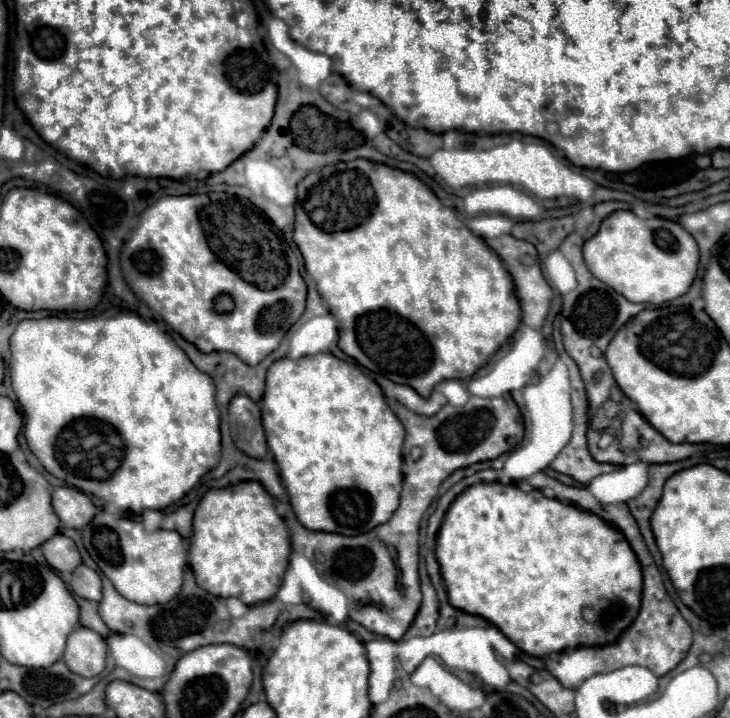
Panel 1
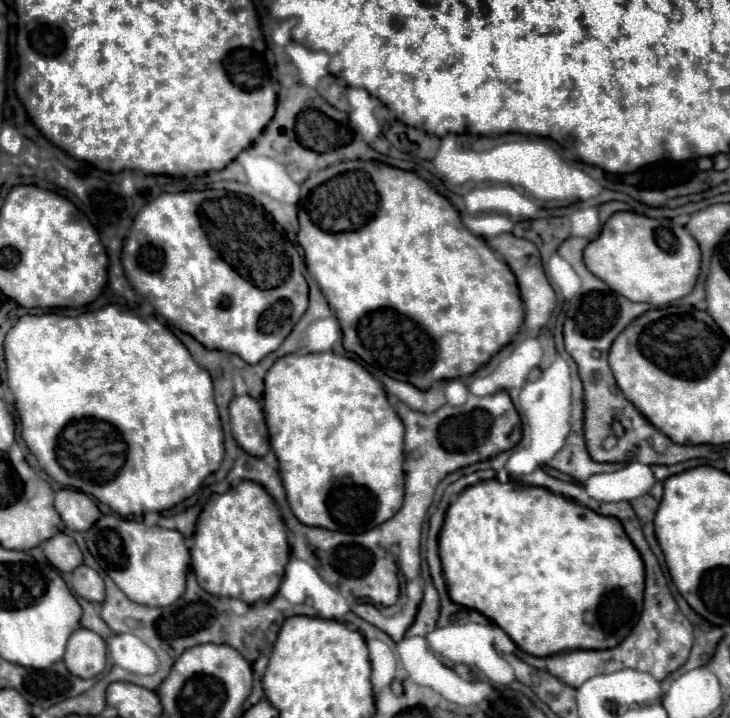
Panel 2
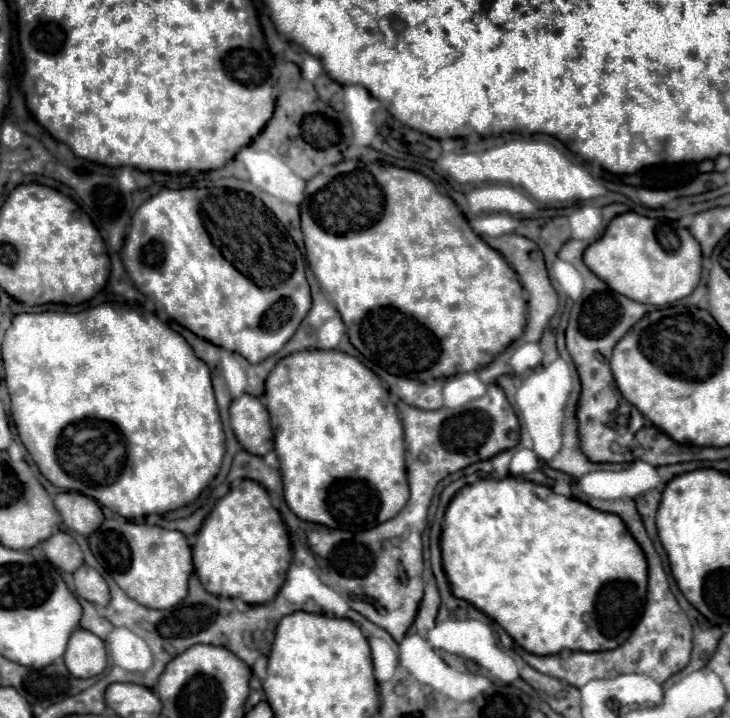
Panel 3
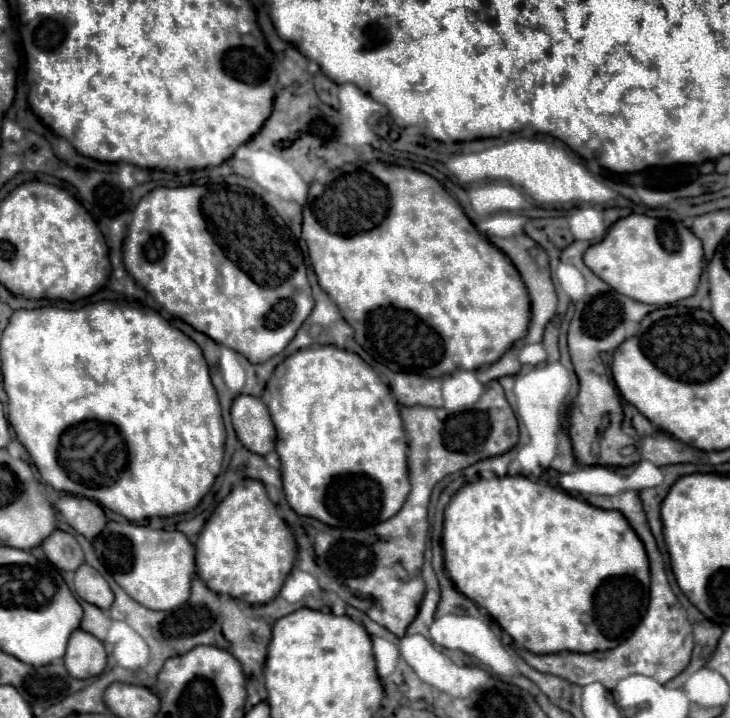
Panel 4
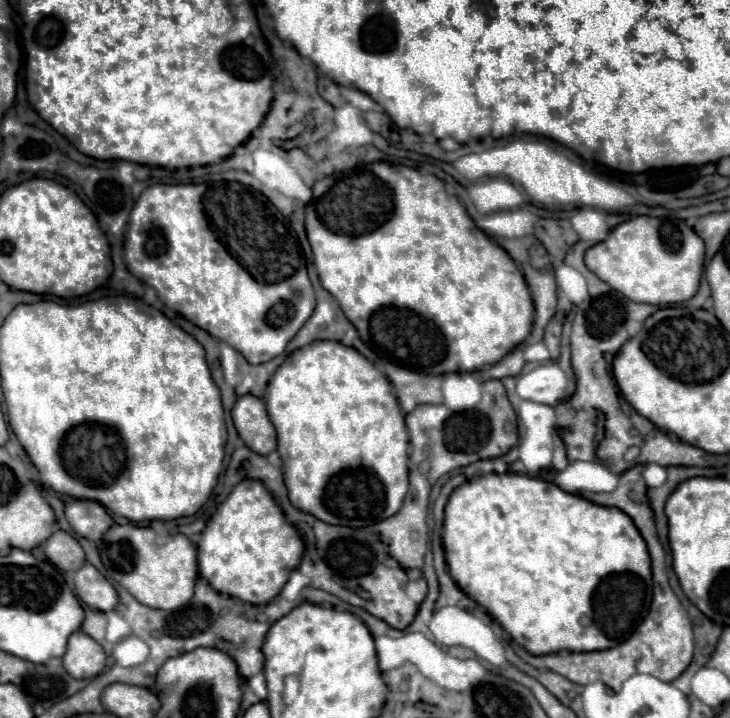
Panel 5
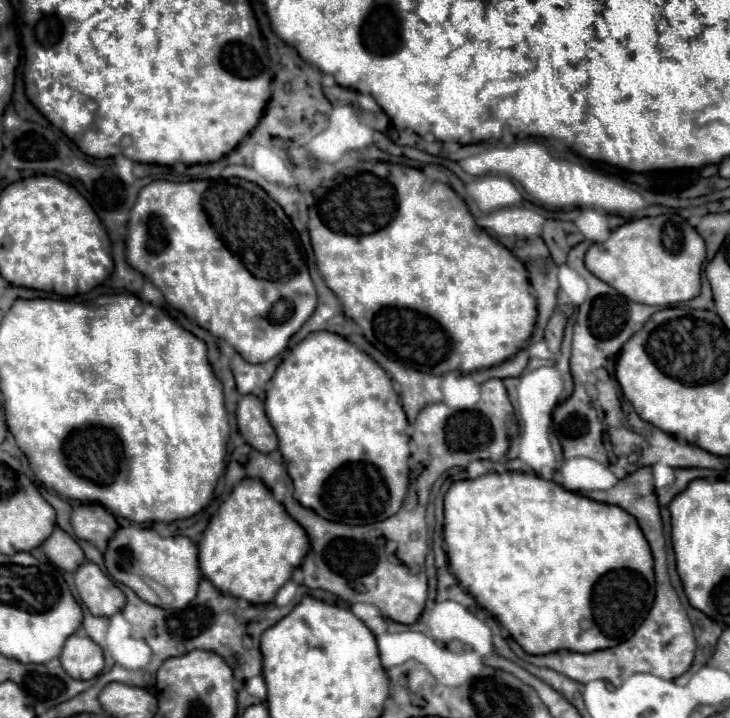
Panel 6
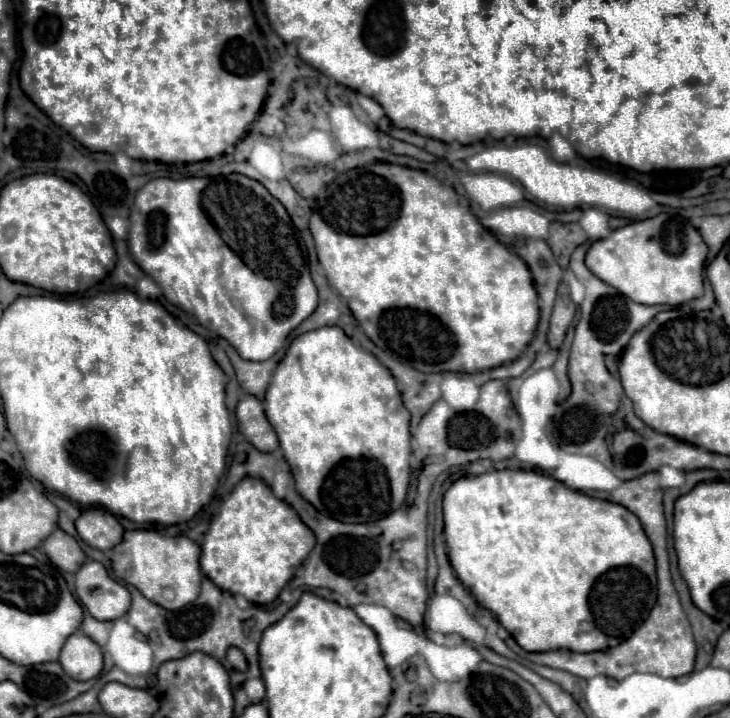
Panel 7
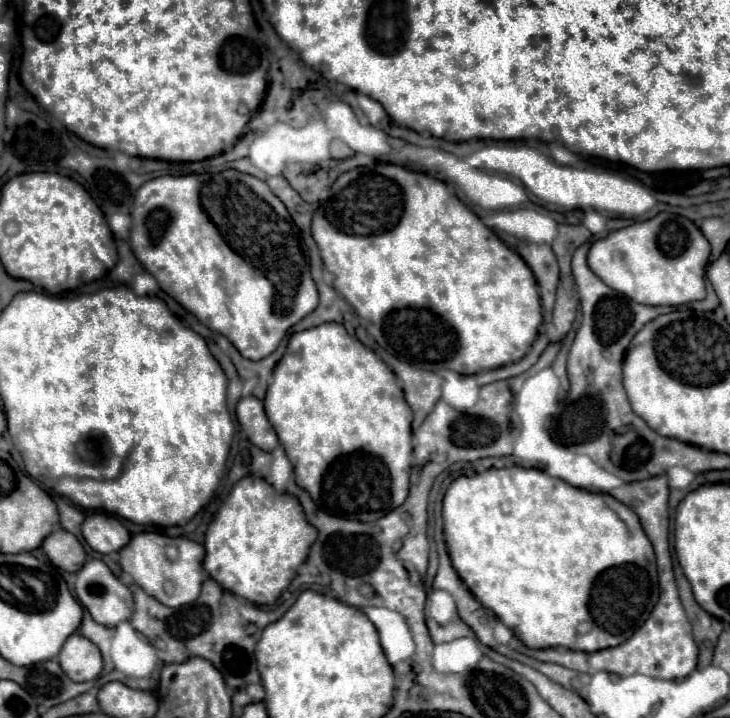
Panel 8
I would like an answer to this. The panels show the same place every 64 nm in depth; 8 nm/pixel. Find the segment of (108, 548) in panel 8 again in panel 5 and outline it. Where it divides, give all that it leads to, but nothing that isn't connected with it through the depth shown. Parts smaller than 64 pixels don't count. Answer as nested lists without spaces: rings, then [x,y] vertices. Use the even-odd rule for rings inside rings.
[[[92,500],[66,502],[66,518],[78,536],[84,536],[92,542],[102,542],[102,536],[114,524],[104,506]]]

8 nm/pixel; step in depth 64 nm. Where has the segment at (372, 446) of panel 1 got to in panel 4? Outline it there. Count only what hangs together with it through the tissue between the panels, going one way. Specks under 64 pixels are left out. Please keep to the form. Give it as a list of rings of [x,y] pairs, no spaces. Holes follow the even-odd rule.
[[[332,344],[304,348],[288,356],[268,380],[268,410],[276,426],[276,452],[282,462],[286,500],[300,516],[312,516],[328,526],[368,528],[392,518],[404,504],[410,482],[406,466],[406,434],[398,404],[374,368],[358,354]],[[364,474],[372,482],[364,484]]]

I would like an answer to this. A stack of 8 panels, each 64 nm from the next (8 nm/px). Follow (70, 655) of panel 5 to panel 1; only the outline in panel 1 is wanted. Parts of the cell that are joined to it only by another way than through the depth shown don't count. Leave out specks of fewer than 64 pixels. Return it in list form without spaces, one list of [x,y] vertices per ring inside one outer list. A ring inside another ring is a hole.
[[[78,628],[68,636],[64,662],[70,668],[70,672],[94,678],[98,676],[106,666],[106,642],[104,638],[90,630],[90,628]]]

